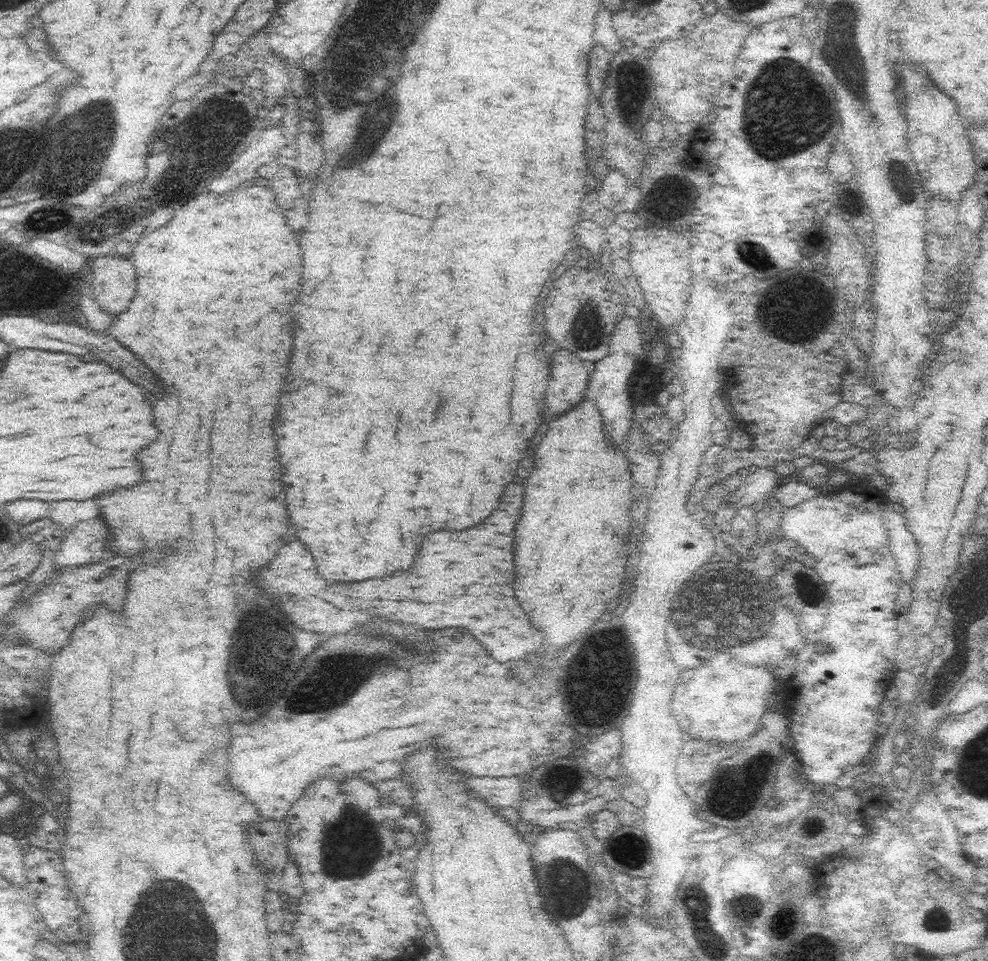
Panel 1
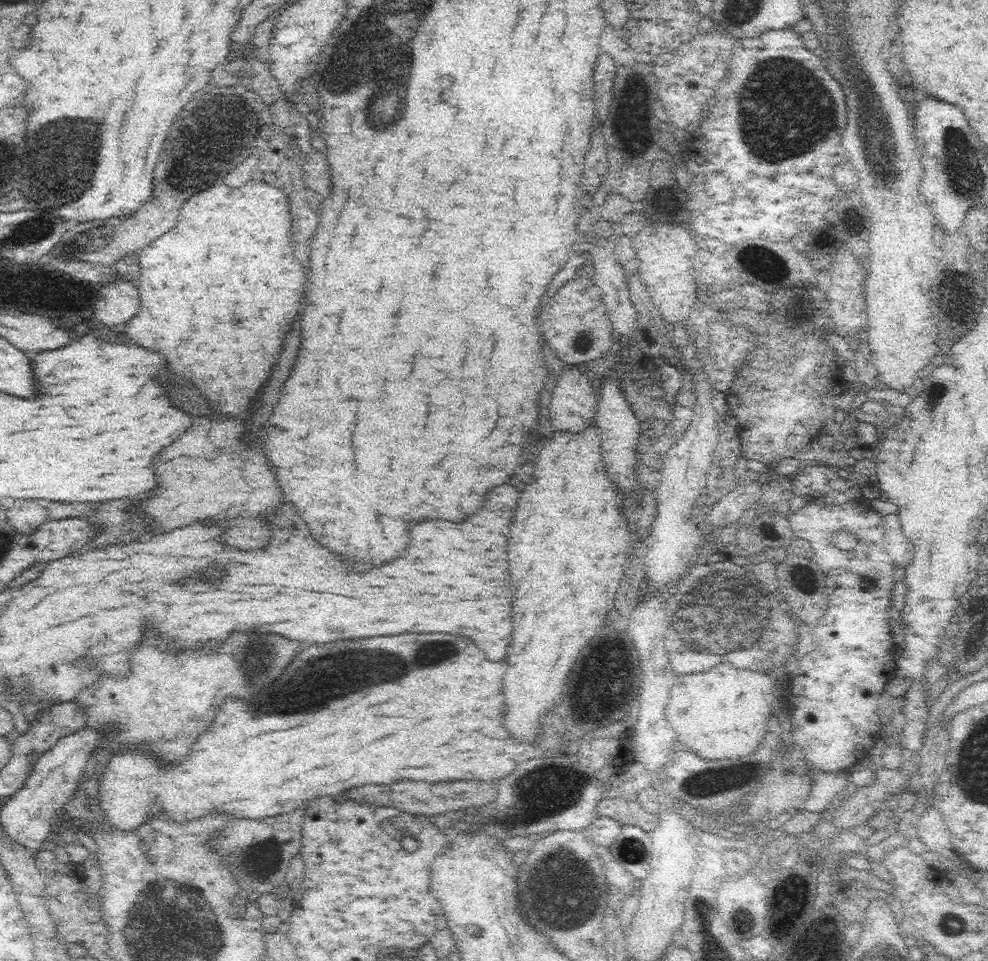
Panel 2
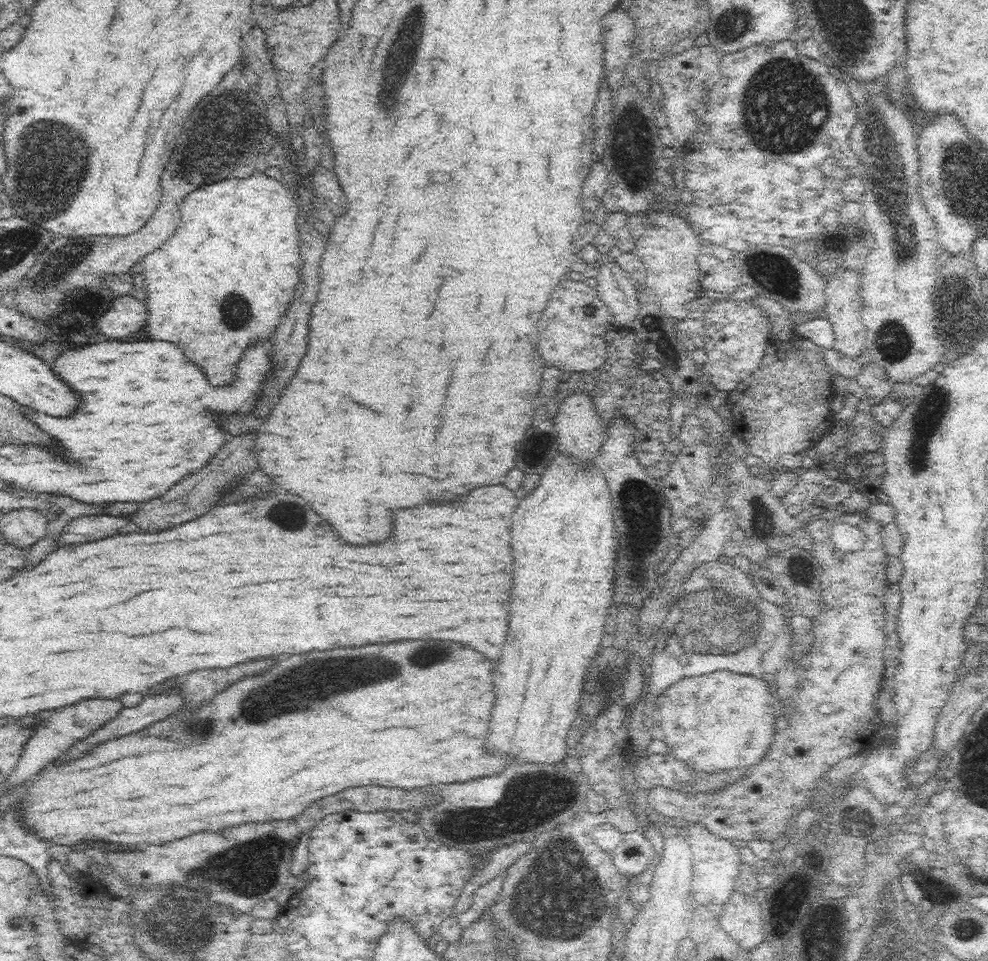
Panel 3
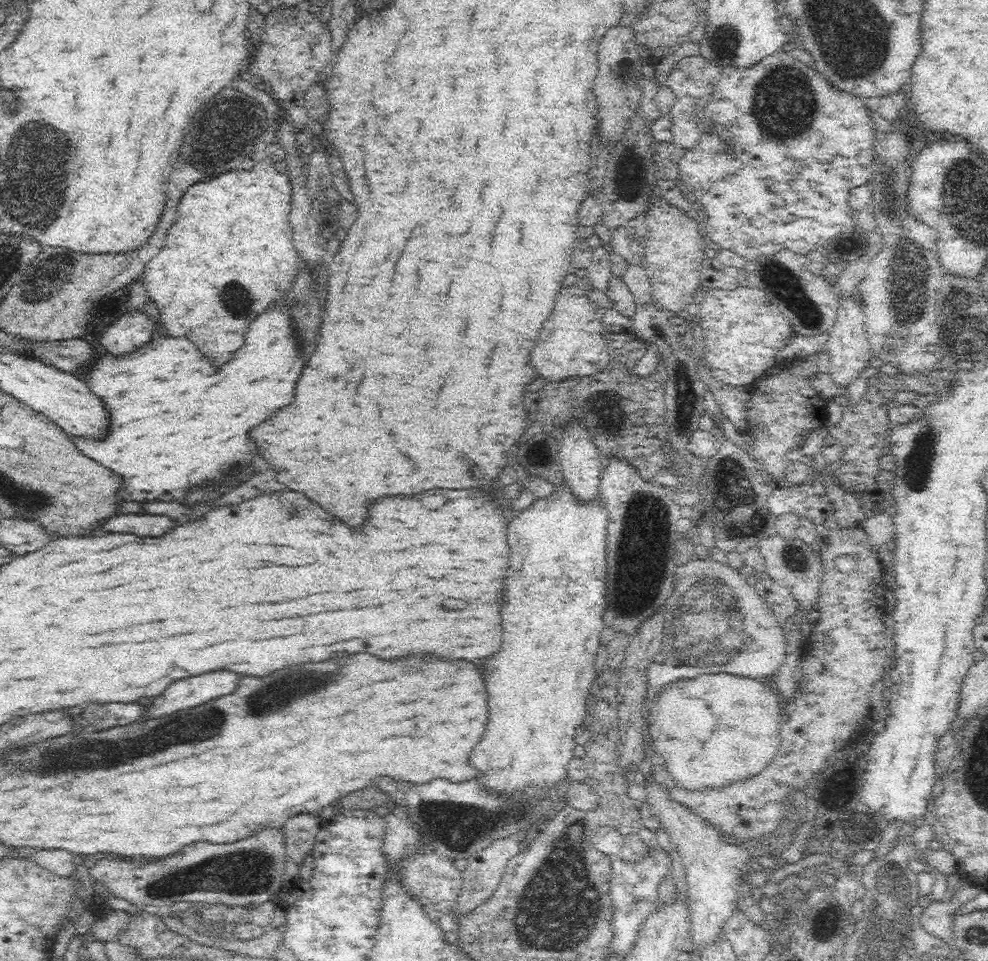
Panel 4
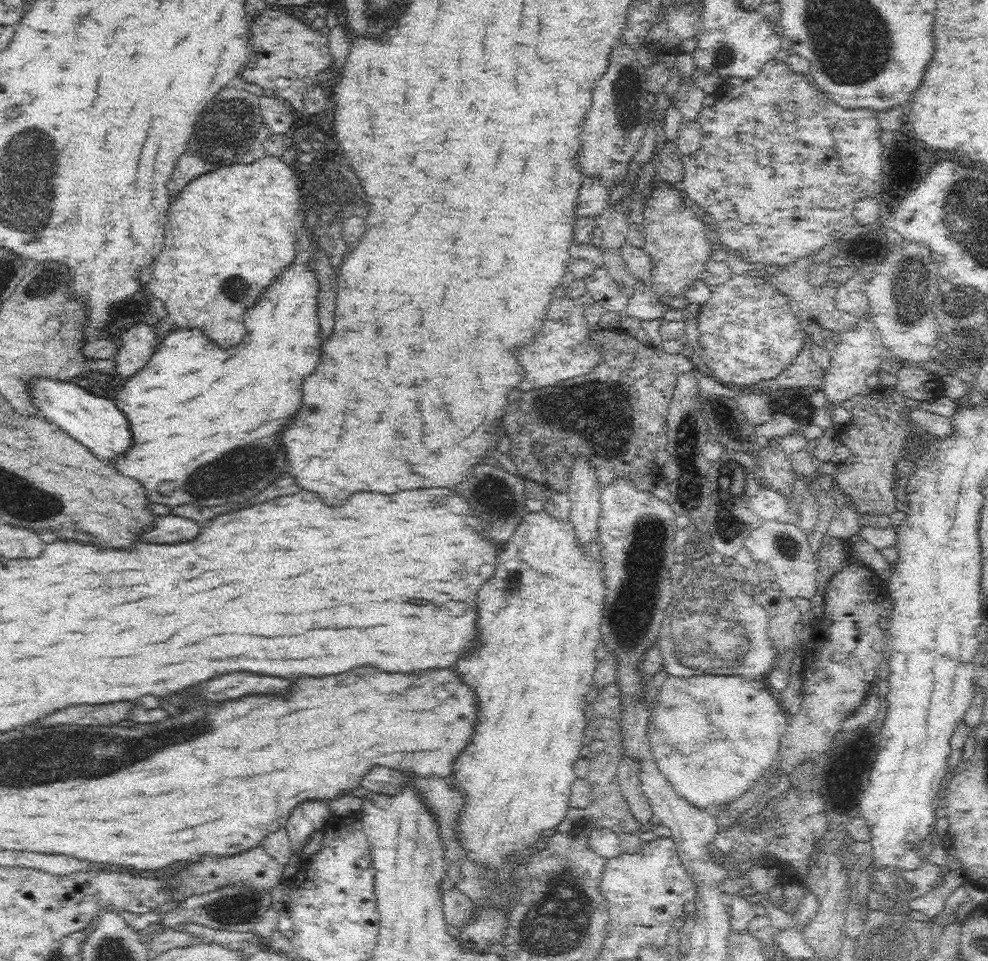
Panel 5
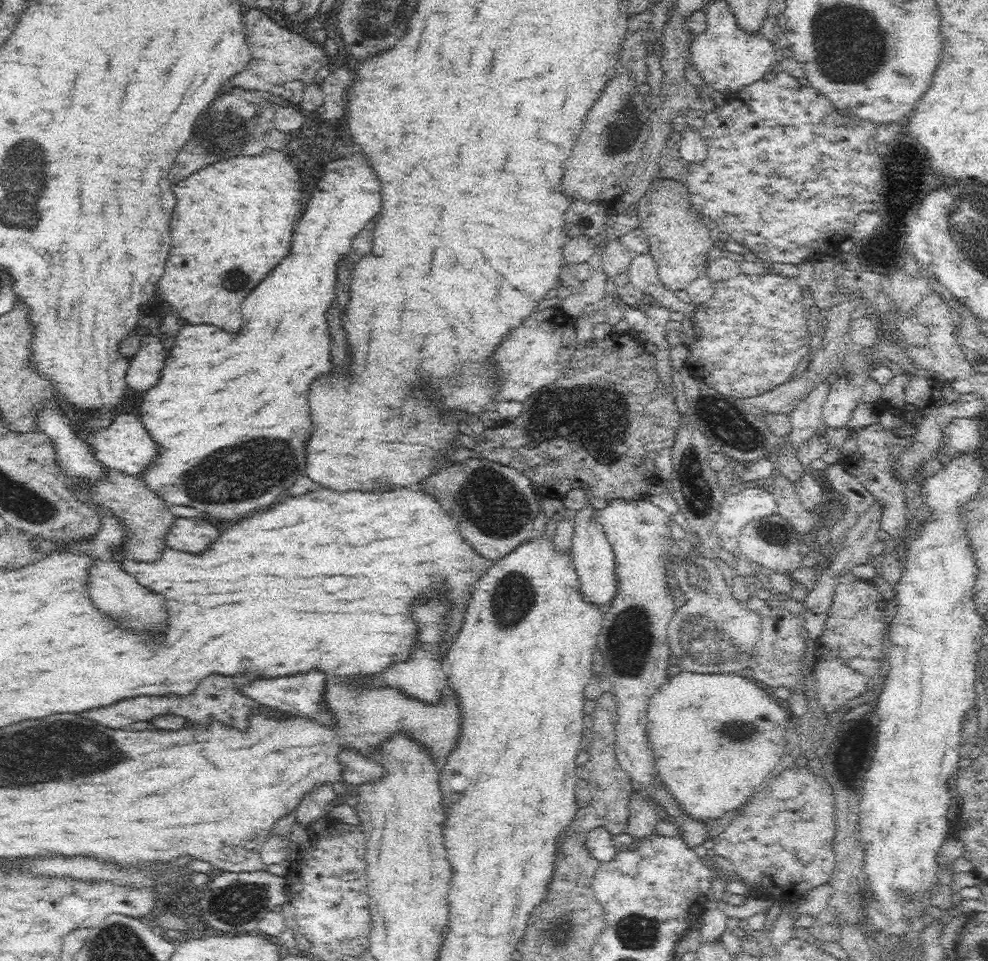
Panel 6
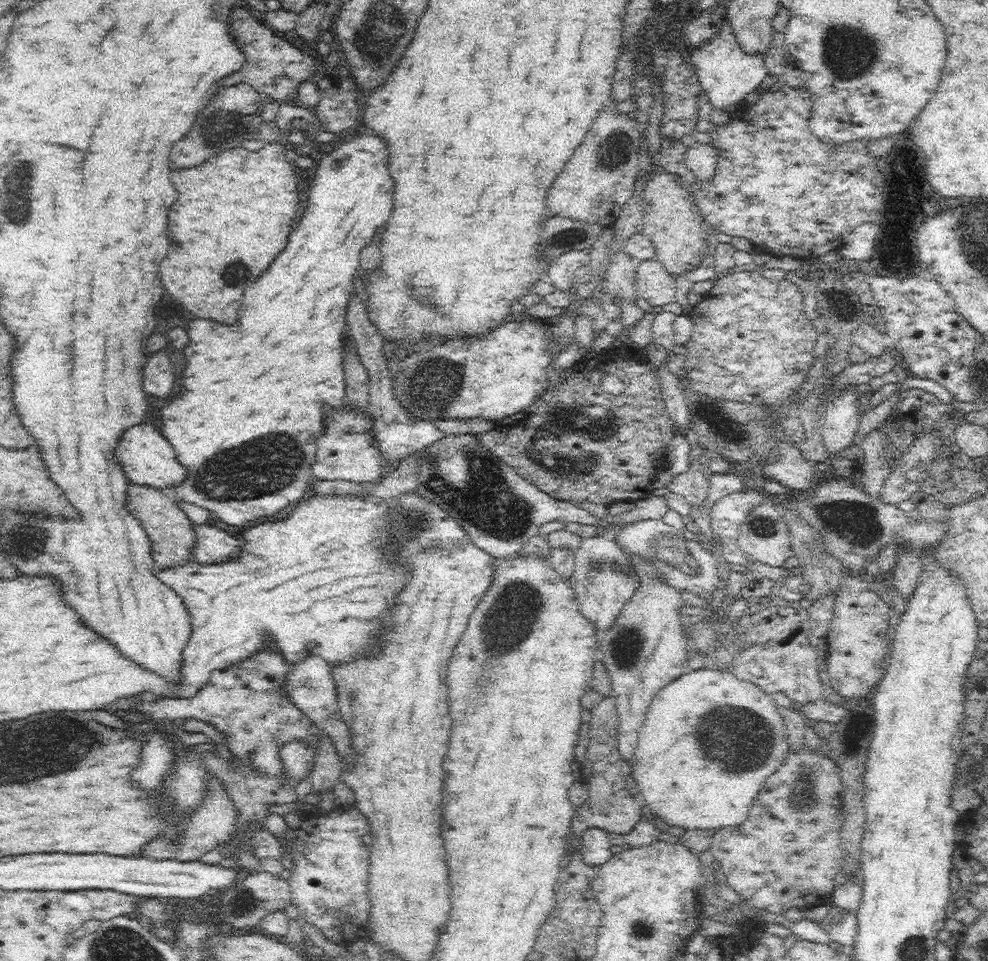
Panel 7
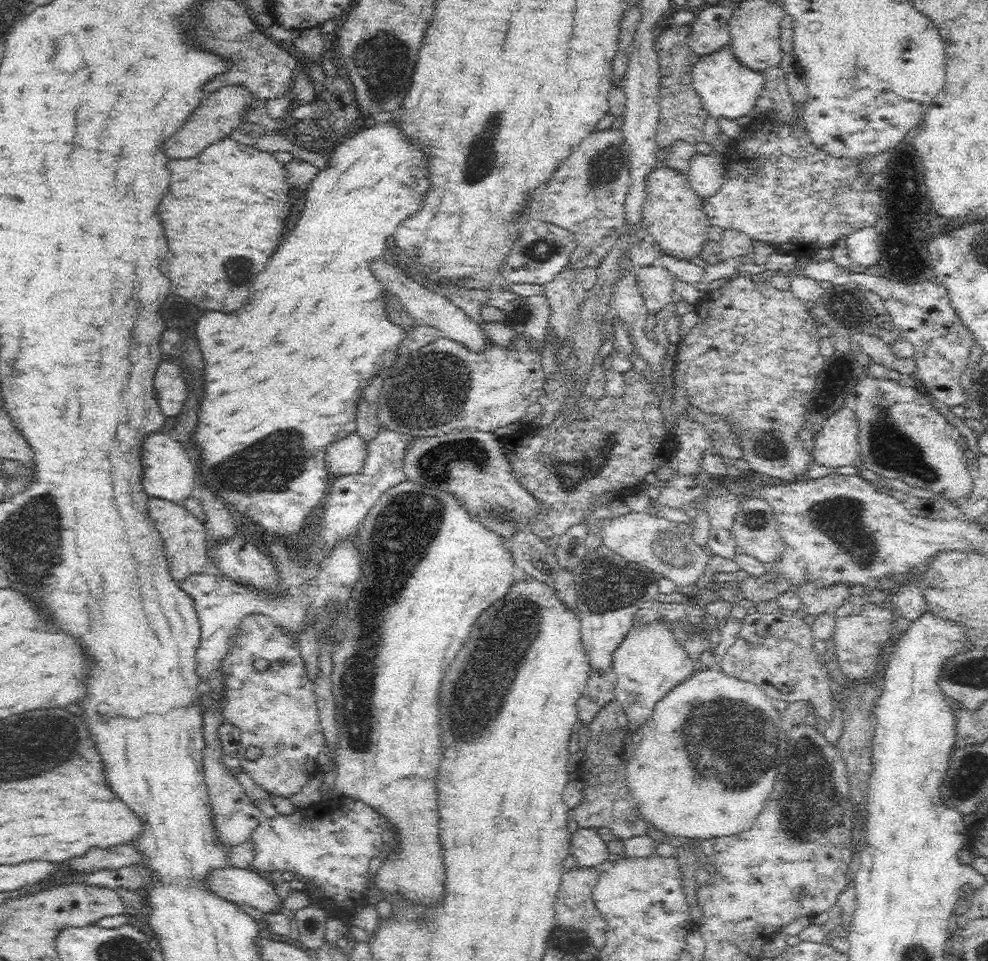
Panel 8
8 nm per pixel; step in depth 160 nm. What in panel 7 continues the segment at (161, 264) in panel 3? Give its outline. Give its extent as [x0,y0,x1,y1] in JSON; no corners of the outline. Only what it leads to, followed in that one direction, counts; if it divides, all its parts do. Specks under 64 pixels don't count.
[160,145,300,326]

